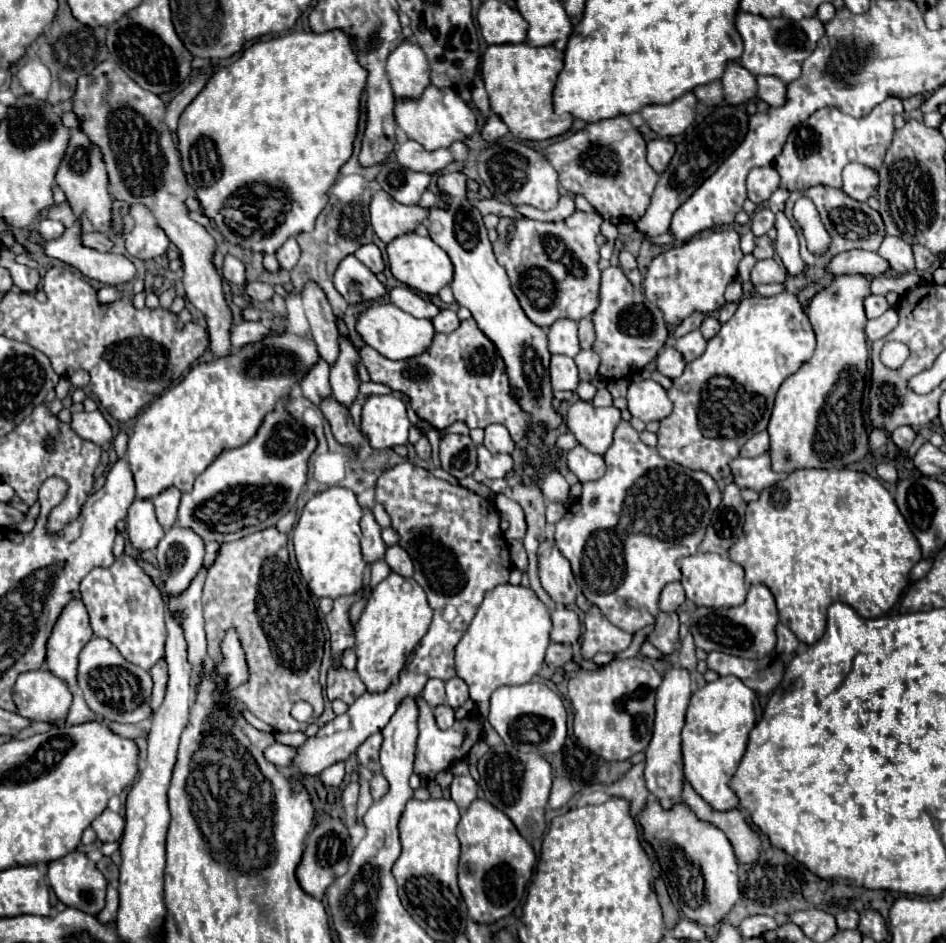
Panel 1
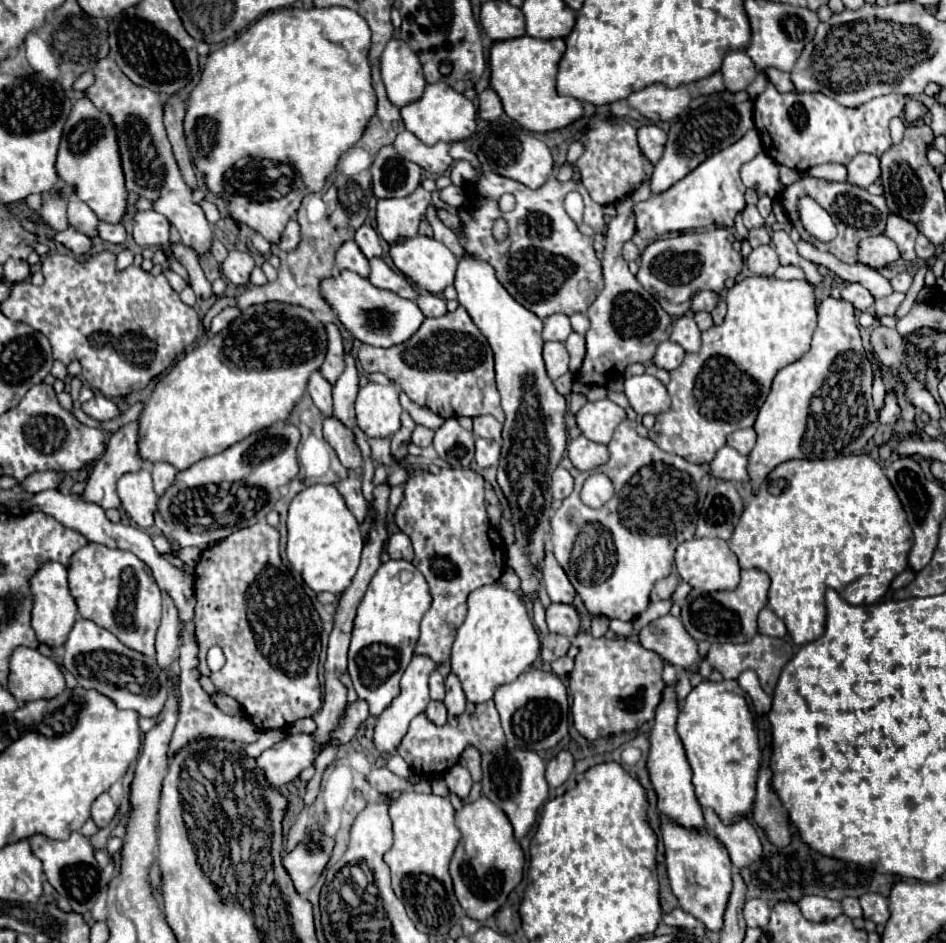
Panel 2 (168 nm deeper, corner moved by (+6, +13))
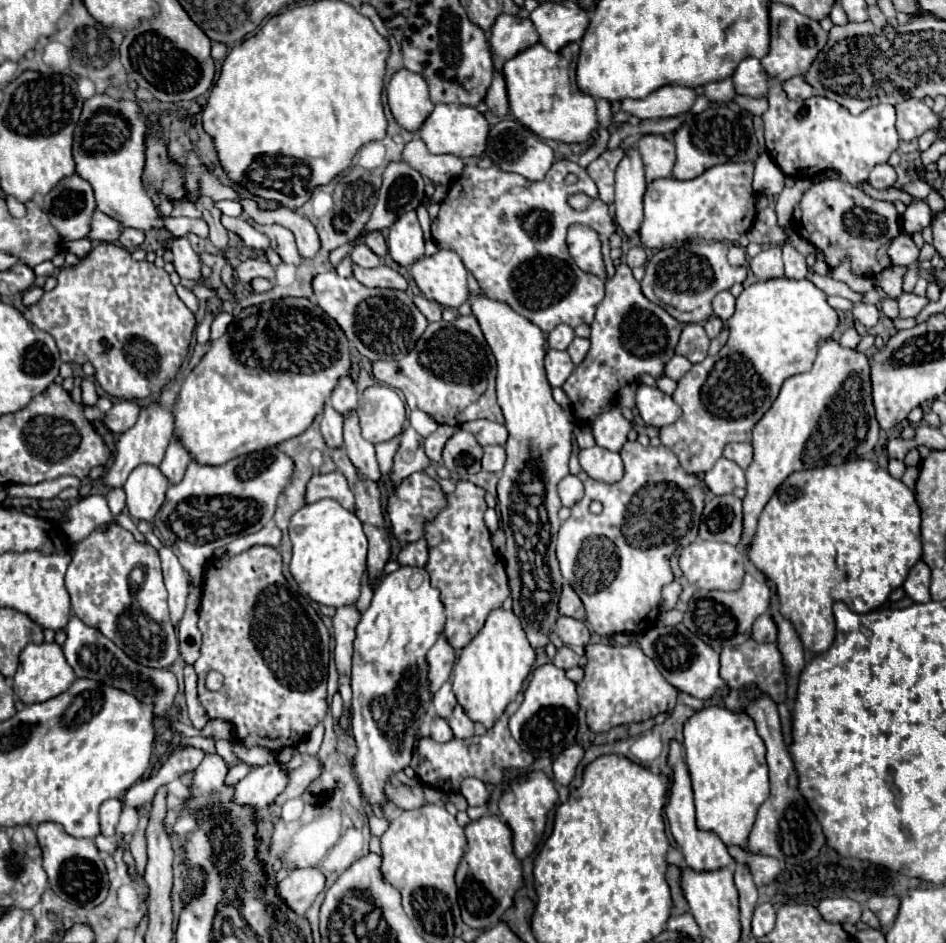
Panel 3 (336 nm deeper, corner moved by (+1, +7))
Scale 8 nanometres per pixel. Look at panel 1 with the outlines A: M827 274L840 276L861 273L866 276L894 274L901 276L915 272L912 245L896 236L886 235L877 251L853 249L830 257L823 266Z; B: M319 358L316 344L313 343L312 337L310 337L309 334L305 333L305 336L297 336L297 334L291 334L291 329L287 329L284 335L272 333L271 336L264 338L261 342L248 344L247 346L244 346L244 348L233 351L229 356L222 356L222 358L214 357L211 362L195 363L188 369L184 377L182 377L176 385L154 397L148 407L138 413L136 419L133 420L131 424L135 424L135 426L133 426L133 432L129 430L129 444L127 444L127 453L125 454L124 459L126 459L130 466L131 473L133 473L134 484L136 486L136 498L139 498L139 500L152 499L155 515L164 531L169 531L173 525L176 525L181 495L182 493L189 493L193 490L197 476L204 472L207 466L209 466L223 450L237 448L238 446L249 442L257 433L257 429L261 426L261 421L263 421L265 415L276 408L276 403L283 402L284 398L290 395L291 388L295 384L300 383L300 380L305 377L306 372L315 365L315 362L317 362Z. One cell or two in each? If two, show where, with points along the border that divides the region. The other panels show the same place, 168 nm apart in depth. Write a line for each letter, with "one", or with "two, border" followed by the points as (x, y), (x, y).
A: two, border (877, 251), (888, 264), (888, 272)
B: two, border (182, 492), (174, 487), (168, 487), (151, 498)

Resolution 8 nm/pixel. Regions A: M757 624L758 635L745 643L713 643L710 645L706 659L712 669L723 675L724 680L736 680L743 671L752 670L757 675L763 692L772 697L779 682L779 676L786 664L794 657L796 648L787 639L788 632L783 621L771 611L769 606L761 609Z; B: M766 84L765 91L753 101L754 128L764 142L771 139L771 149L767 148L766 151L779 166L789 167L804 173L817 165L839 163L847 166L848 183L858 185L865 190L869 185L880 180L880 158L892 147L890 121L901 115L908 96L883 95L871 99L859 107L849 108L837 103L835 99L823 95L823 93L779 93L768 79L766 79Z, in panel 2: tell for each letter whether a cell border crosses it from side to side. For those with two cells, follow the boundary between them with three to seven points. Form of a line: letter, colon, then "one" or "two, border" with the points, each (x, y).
A: two, border (758, 634), (772, 636), (786, 638)
B: two, border (879, 158), (874, 154), (859, 152), (845, 165)

